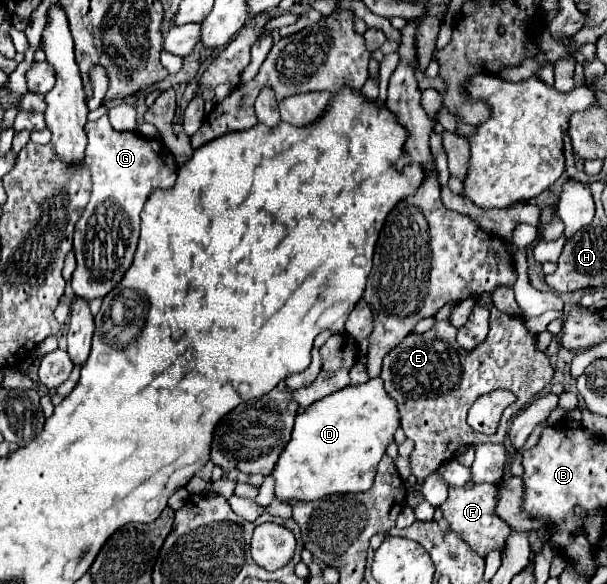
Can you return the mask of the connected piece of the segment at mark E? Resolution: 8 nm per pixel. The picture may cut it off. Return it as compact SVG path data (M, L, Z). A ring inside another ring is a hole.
M482 296L480 302L490 308L490 334L476 350L466 352L458 348L456 328L444 320L420 336L406 336L406 340L402 340L402 344L398 344L398 348L394 348L390 356L384 358L384 388L388 396L396 400L400 426L406 438L414 442L410 460L412 474L416 476L418 484L436 472L436 468L440 468L444 462L452 460L462 446L500 442L508 432L508 420L524 406L528 406L554 376L546 354L536 350L536 336L524 328L524 320L500 312L492 304L490 296ZM498 388L512 390L518 400L506 408L496 436L476 434L466 424L466 414L482 394Z

